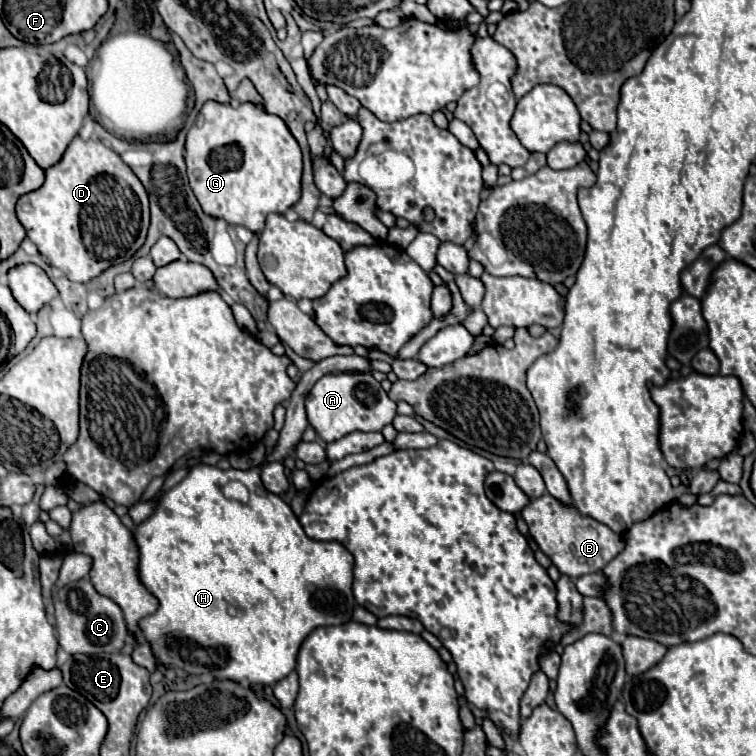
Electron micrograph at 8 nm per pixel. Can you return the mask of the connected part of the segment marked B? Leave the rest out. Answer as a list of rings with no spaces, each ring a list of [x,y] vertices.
[[[547,492],[541,498],[531,500],[521,510],[521,516],[527,522],[529,532],[539,544],[539,548],[551,558],[551,562],[559,568],[559,572],[569,578],[579,578],[583,574],[599,572],[625,546],[623,538],[611,532],[611,528],[599,524],[597,520],[591,520],[591,516],[583,516],[573,504],[569,506],[559,504],[559,500],[555,500]]]

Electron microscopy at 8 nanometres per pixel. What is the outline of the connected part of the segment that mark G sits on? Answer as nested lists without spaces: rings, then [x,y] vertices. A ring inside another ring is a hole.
[[[207,100],[195,124],[187,132],[185,160],[191,190],[195,192],[203,212],[213,218],[225,218],[235,226],[247,226],[253,232],[263,230],[267,214],[283,214],[301,196],[301,150],[297,140],[279,116],[269,114],[263,106],[251,102],[243,102],[233,108],[231,104]]]

